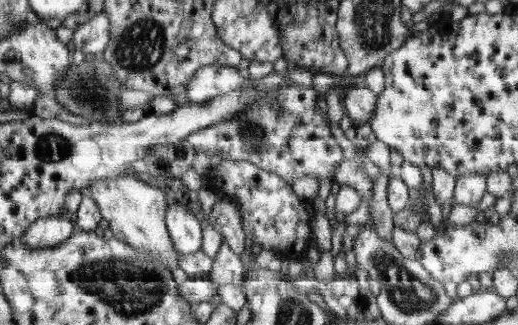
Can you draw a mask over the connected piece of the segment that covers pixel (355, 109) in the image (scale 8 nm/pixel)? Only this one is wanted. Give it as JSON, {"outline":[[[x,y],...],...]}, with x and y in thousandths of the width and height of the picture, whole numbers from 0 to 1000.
{"outline":[[[687,255],[668,258],[668,298],[664,305],[662,326],[668,332],[670,357],[678,363],[681,388],[695,388],[712,369],[716,351],[724,342],[724,332],[728,332],[730,305],[732,289],[708,265]]]}

